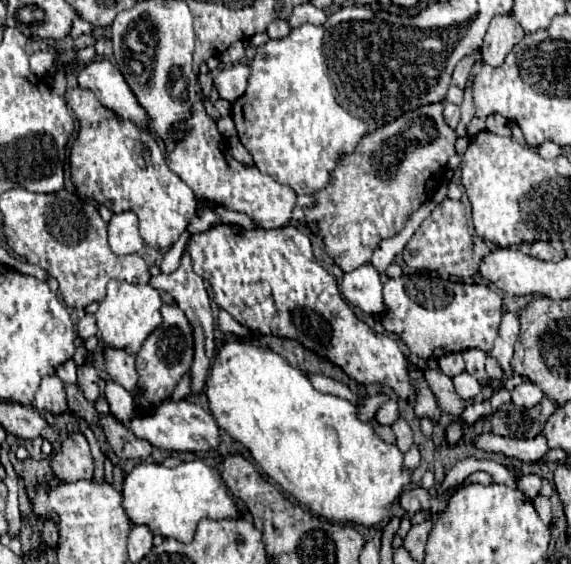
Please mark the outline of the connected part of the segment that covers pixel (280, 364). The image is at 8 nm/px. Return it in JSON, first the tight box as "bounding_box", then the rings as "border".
{"bounding_box":[206,338,412,526],"border":[[[228,338],[218,348],[206,384],[206,396],[218,426],[248,448],[252,458],[270,478],[318,516],[332,522],[354,522],[364,526],[378,524],[388,516],[388,508],[410,484],[412,474],[402,466],[404,454],[398,446],[386,444],[368,422],[362,422],[356,406],[348,400],[316,390],[300,368],[292,366],[284,356],[270,348],[254,346],[240,338]]]}

